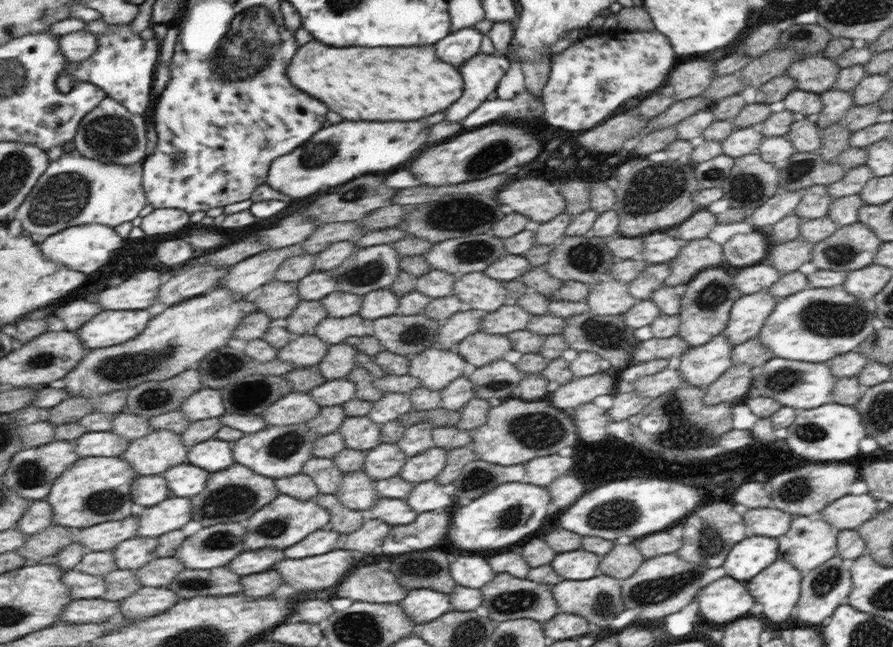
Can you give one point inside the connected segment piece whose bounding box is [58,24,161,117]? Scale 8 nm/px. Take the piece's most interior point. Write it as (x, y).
(125, 65)

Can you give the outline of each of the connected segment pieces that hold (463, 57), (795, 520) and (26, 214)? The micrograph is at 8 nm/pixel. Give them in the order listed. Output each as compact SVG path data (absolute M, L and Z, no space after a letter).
M475 27L455 31L447 36L447 40L441 40L437 44L439 56L443 56L443 60L451 60L451 64L455 66L461 66L481 52L483 34L483 29Z
M792 515L787 532L774 538L778 558L793 564L803 573L810 571L834 556L838 532L815 516Z
M75 148L74 151L63 152L56 161L50 161L46 174L39 179L34 190L30 192L29 198L25 199L23 206L19 208L17 218L23 220L25 230L31 232L35 236L35 240L43 242L43 240L47 240L47 236L53 236L55 232L61 232L70 226L97 223L115 228L119 224L135 220L148 203L144 187L144 161L127 166L105 164L103 161L83 156Z

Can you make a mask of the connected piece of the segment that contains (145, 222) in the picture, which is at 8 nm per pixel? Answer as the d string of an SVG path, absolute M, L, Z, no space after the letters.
M178 208L154 209L142 219L141 228L147 234L171 234L189 224L189 213Z

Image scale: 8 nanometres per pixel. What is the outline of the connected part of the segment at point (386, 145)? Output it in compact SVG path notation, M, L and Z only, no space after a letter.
M427 120L419 122L341 122L323 128L319 136L313 136L294 151L275 159L271 163L268 184L289 194L291 198L309 198L323 194L335 186L347 184L365 174L377 174L393 170L417 156L423 144L429 142L431 126Z

